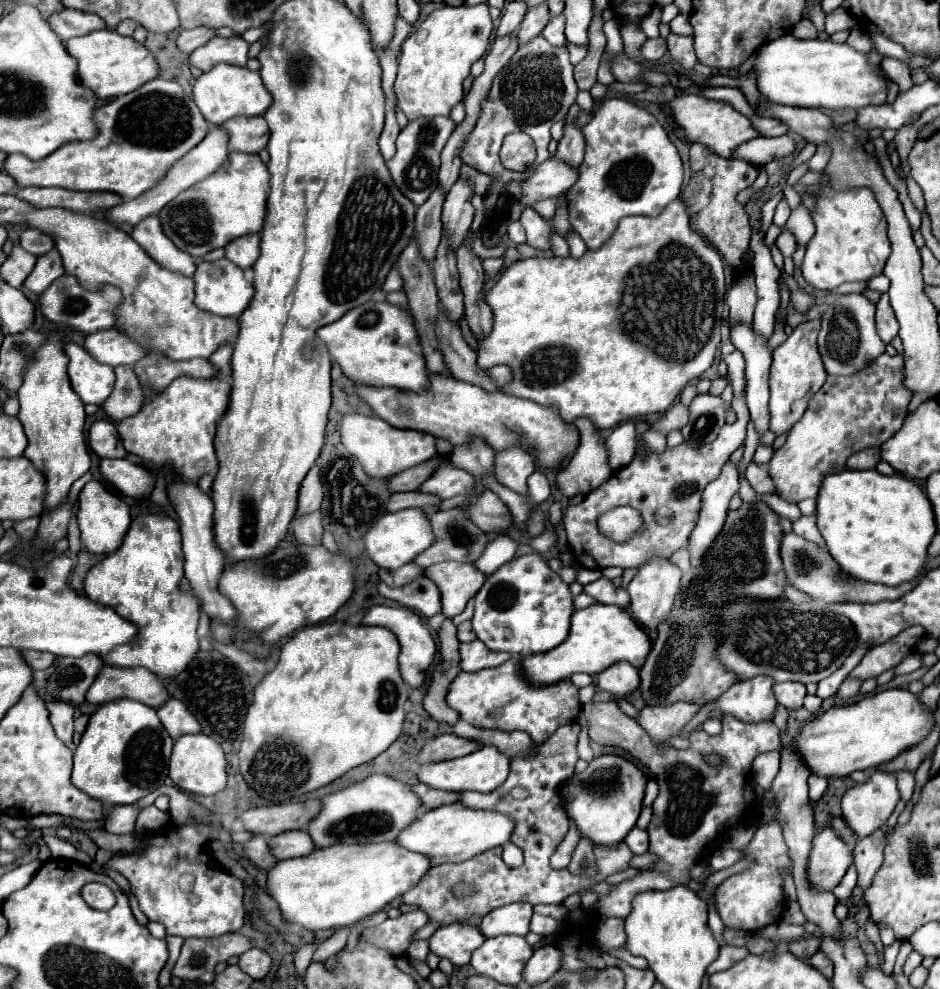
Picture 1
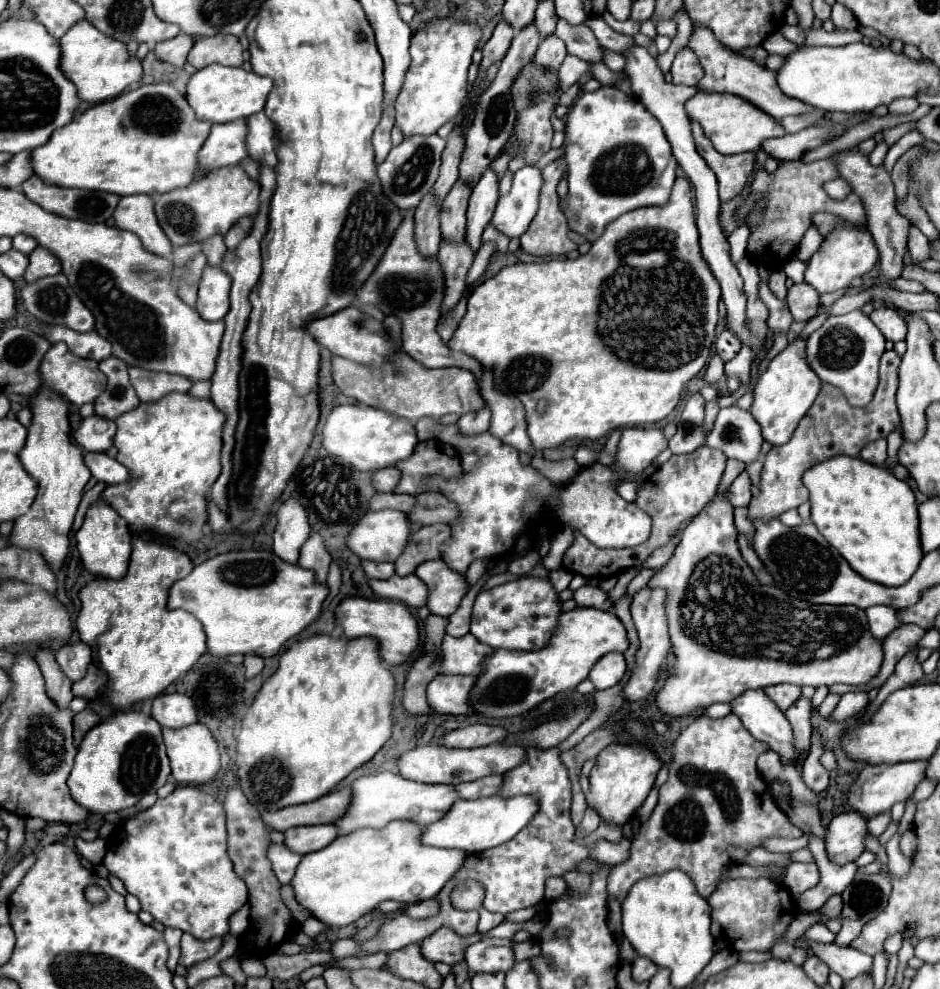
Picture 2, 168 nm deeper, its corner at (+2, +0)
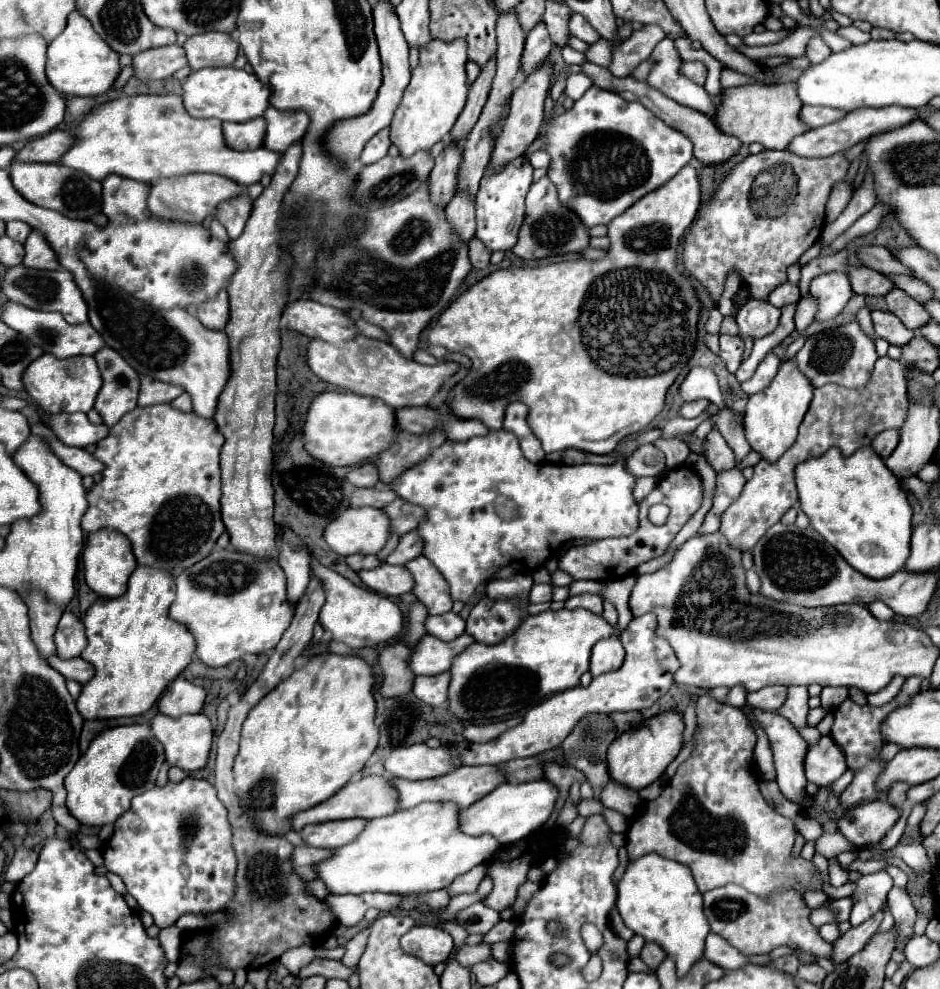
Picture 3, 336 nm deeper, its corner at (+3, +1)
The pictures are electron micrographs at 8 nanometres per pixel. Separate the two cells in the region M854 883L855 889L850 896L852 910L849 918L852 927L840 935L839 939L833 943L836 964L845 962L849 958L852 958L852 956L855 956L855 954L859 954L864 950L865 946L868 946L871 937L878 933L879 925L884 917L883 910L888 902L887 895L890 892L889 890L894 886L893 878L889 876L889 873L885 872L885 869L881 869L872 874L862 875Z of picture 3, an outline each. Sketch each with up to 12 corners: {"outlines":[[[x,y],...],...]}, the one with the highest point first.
{"outlines":[[[885,869],[862,875],[850,896],[852,927],[883,911],[894,881]],[[884,912],[851,927],[833,943],[835,963],[864,950]]]}

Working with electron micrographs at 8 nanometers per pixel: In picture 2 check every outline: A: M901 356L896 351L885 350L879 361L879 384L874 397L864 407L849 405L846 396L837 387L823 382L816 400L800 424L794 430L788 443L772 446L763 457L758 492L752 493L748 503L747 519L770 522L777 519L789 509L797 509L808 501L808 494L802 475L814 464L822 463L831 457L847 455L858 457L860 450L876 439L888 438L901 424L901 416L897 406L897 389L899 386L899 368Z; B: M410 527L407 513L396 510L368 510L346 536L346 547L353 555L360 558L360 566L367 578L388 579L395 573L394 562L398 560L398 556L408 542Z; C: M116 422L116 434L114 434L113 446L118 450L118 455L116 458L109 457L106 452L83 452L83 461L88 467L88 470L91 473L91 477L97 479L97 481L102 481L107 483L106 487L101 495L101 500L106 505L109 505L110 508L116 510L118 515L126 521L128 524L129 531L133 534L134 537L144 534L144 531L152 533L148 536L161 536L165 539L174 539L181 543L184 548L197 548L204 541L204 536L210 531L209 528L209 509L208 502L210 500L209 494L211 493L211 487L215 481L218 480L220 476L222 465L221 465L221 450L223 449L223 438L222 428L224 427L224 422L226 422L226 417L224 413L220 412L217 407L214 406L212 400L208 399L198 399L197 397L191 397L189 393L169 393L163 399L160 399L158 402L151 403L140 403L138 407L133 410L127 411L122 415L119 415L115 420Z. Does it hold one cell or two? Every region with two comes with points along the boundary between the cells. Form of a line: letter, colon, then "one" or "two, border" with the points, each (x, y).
A: one
B: two, border (361, 560), (377, 561), (393, 562)
C: two, border (115, 460), (129, 474), (124, 481), (108, 486)

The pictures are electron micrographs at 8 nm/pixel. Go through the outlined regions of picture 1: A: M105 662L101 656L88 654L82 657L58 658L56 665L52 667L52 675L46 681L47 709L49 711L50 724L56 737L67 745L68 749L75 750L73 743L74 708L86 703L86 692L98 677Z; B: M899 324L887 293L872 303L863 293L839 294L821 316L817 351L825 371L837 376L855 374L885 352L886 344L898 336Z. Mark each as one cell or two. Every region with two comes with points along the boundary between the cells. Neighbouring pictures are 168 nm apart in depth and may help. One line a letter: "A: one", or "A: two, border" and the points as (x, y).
A: two, border (47, 702), (53, 699), (62, 700), (74, 706)
B: two, border (875, 303), (874, 326), (879, 338), (885, 344)

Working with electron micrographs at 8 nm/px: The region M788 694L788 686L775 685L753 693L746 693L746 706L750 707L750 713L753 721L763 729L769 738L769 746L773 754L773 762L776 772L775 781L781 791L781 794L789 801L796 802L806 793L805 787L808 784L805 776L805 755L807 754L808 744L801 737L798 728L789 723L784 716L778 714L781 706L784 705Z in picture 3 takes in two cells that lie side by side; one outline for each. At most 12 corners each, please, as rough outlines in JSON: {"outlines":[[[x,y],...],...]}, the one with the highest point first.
{"outlines":[[[775,685],[746,693],[746,706],[778,711],[788,686]],[[750,708],[769,738],[781,794],[806,793],[808,744],[778,711]]]}

